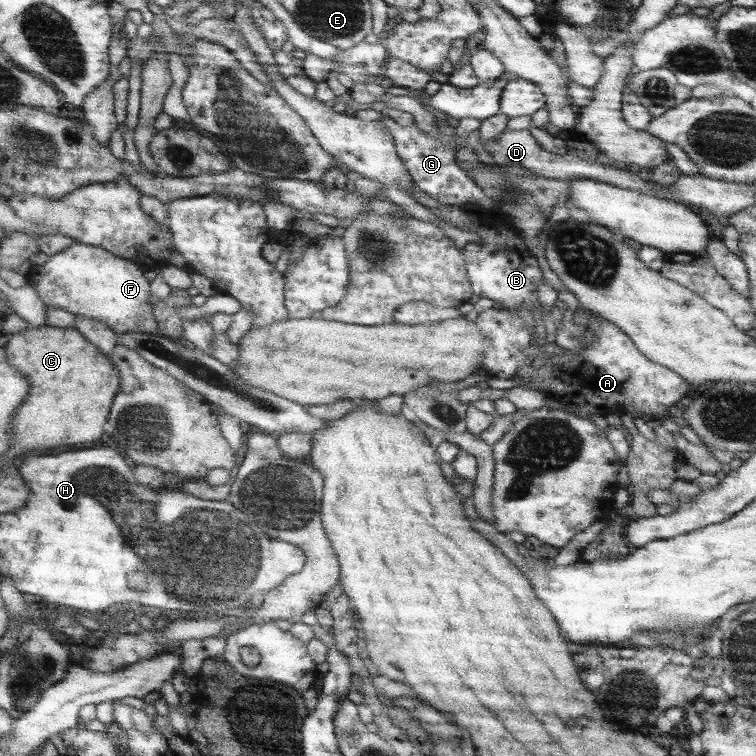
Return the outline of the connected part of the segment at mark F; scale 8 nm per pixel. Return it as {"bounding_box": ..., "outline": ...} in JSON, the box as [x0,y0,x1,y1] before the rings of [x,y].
{"bounding_box":[26,243,159,334],"outline":[[[73,243],[63,252],[48,257],[44,265],[30,264],[26,277],[47,306],[103,322],[119,334],[159,332],[153,316],[149,271],[103,247]]]}

